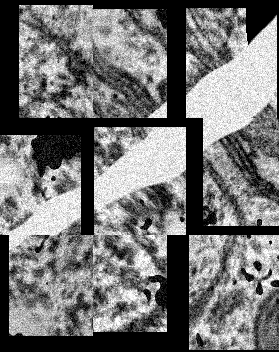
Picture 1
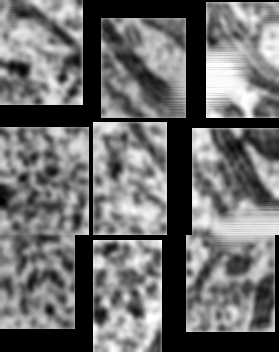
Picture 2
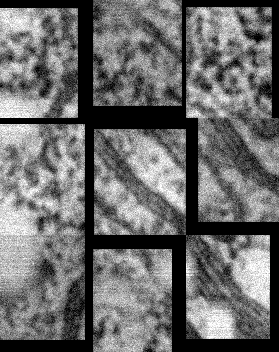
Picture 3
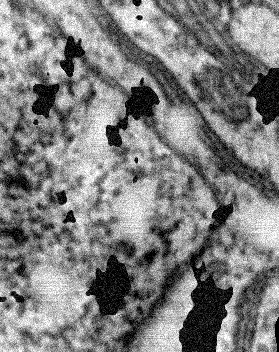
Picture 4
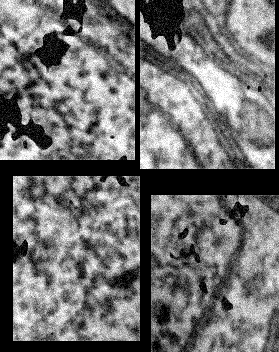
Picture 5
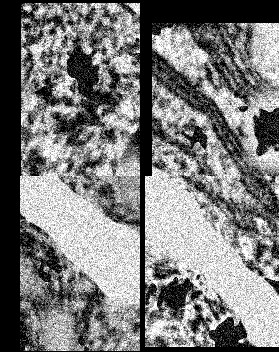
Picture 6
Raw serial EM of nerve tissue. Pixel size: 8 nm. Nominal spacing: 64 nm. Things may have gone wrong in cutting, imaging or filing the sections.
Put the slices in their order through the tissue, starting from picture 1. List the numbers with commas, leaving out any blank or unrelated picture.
1, 4, 3, 2, 5, 6

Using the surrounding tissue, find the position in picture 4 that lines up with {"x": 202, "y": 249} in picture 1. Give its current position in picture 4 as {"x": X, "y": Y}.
{"x": 175, "y": 207}

